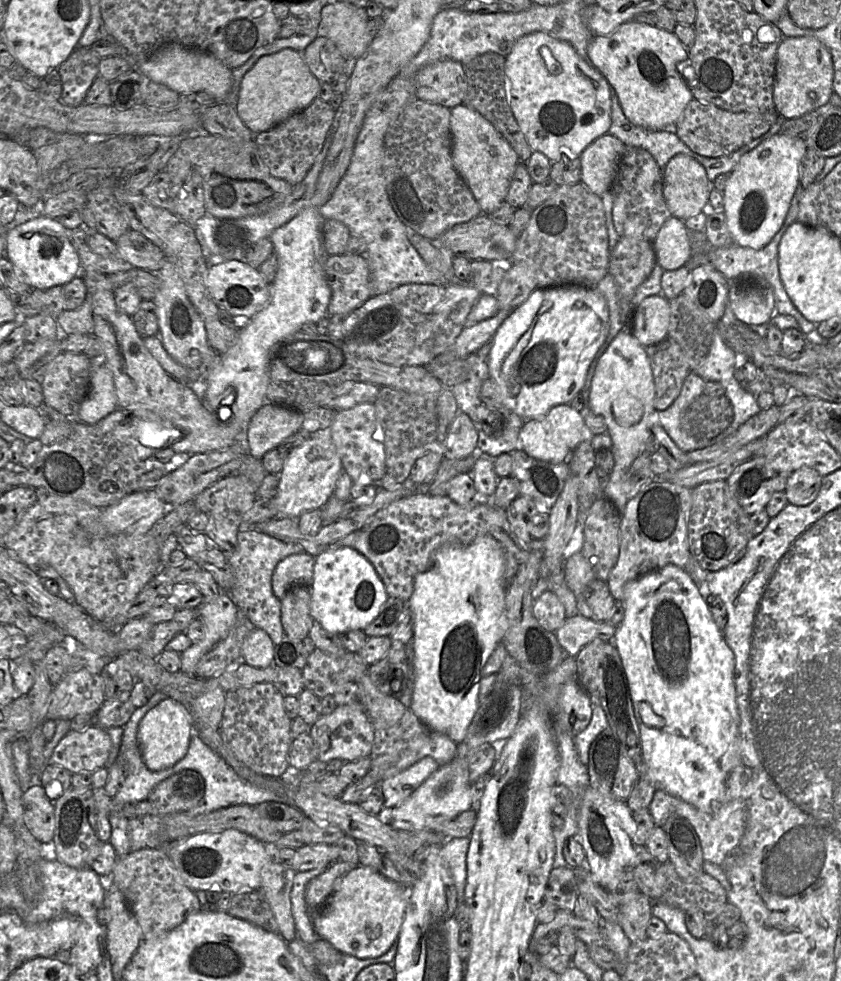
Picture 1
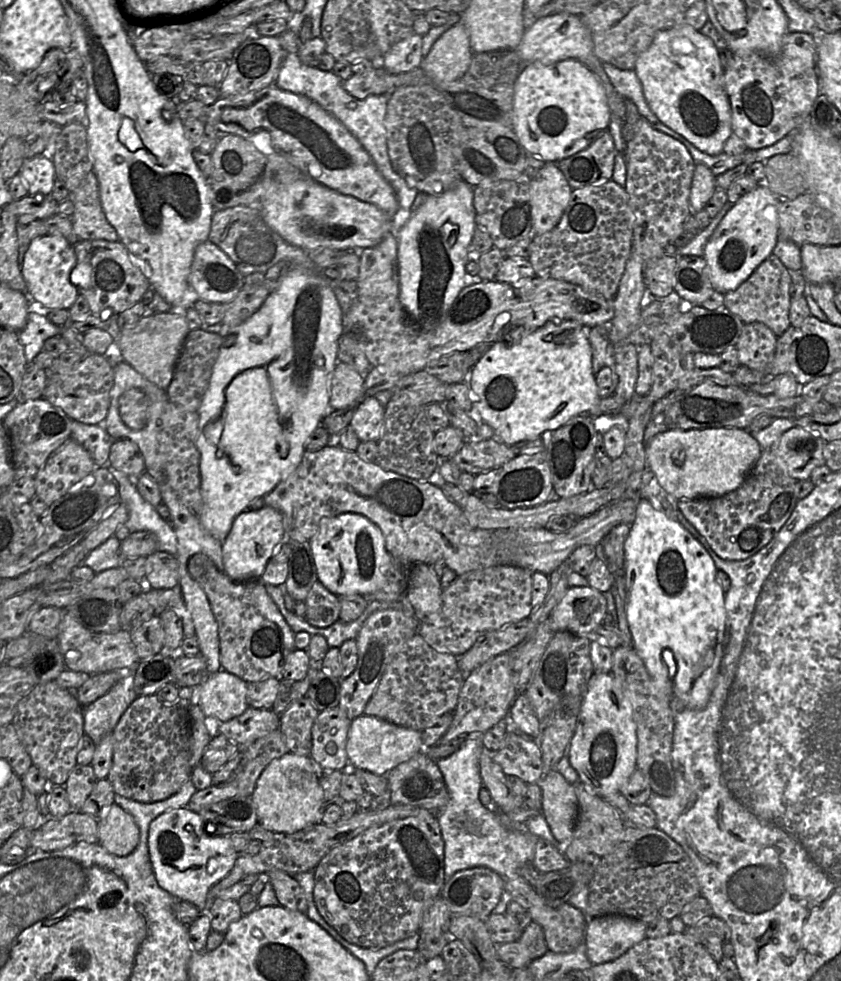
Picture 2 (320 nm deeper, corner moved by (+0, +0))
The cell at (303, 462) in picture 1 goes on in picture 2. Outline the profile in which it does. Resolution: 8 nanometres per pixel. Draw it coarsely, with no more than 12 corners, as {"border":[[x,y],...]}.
{"border":[[245,510],[222,542],[225,574],[258,580],[286,540],[282,515]]}

